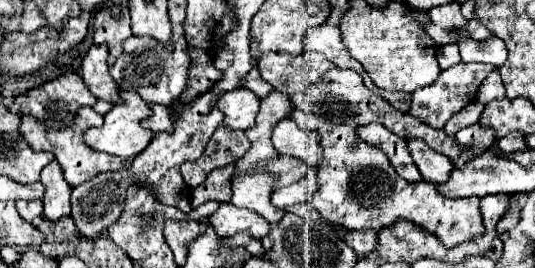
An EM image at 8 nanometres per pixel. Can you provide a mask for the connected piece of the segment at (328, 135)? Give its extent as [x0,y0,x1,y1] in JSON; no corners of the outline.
[309,124,483,248]

